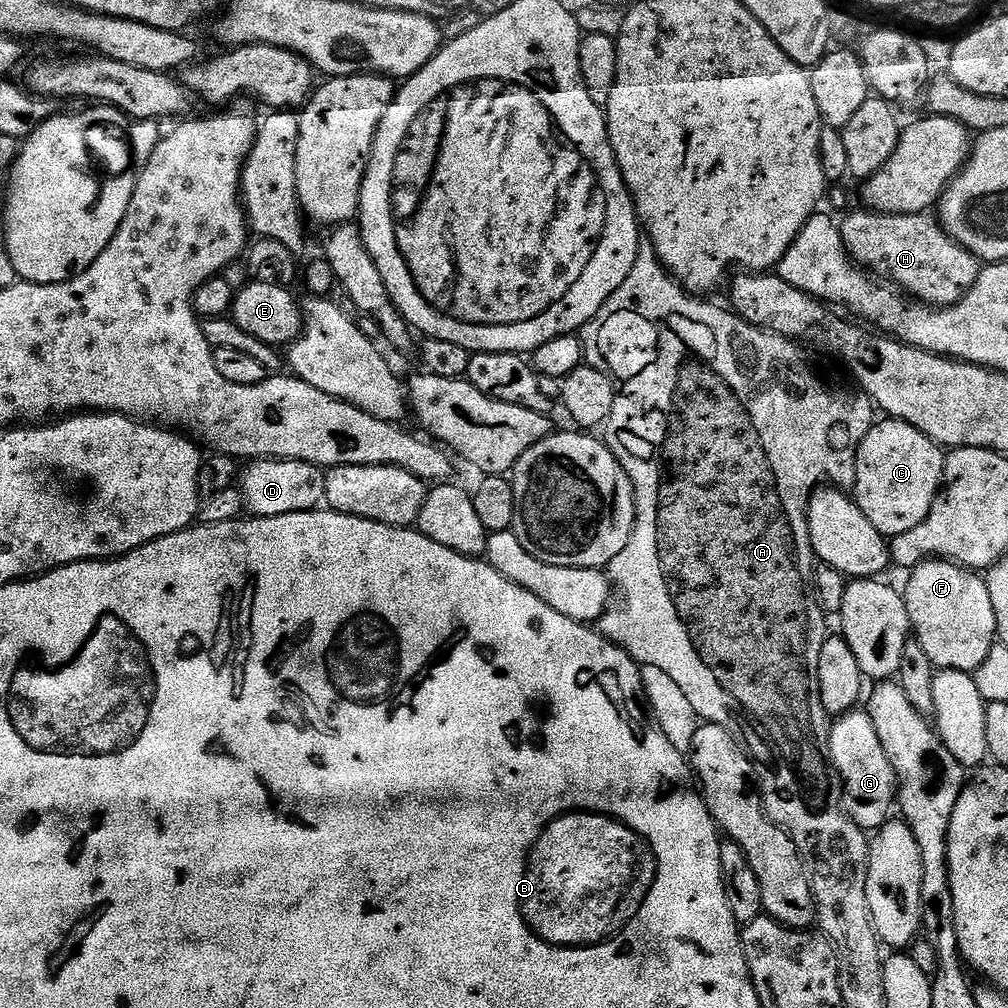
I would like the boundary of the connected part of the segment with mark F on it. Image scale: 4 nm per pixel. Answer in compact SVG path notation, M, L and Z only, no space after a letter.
M939 558L924 560L907 576L908 585L902 588L902 595L908 622L914 639L932 660L933 667L975 673L998 643L994 602L990 602L987 579L953 561Z

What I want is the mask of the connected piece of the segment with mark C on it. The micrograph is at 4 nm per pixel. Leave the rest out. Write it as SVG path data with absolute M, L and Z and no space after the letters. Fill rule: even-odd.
M884 418L873 423L872 428L862 438L856 448L856 487L854 489L854 503L870 518L874 530L878 530L886 538L906 534L906 530L914 530L918 522L930 514L932 503L936 501L944 479L945 449L934 443L922 430L907 424L905 420Z

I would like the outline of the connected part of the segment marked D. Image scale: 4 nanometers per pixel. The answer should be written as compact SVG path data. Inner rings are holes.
M256 458L238 476L238 487L244 495L244 507L252 516L277 516L291 512L310 512L325 503L325 469L305 460Z

